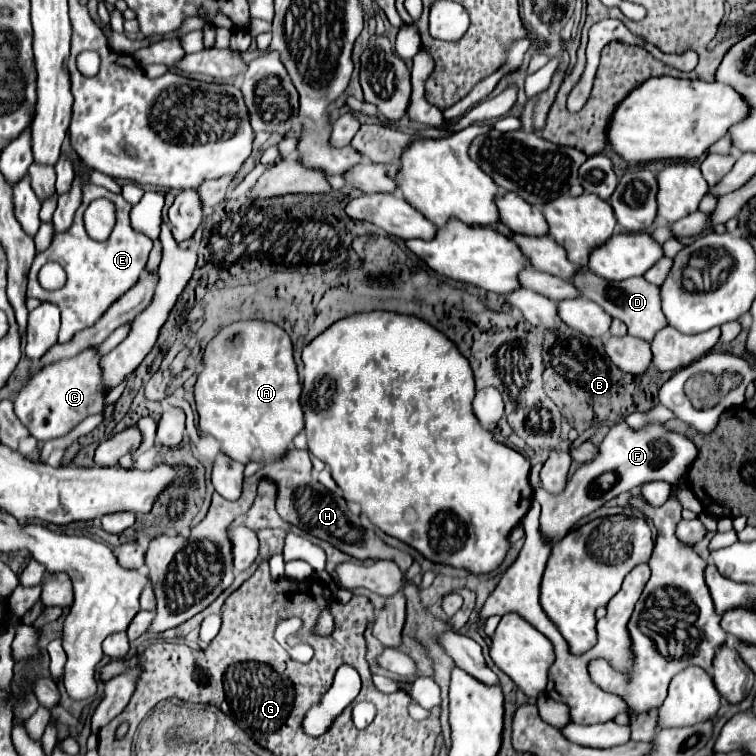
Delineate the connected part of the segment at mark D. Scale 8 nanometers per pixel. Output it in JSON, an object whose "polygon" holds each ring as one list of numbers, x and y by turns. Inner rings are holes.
{"polygon":[[581,272,573,278,573,282,581,290,583,298,597,302,609,316,625,322,629,328,629,336,651,342,655,334,667,326,667,318,661,308,661,288,653,286,645,278,627,278,625,282,609,282,593,272]]}

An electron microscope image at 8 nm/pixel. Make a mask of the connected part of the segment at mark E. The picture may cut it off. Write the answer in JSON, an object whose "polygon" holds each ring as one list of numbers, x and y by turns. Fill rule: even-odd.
{"polygon":[[85,184,83,202,81,202,79,210,75,212,75,220,73,220,71,228,55,234,51,238,49,248,35,256,33,266,29,270,27,296,39,298,43,302,53,302,61,310,59,342,69,342,75,332,79,332,87,326,93,326,97,322,97,318,101,318,103,312,139,280,139,274,143,272,149,252,153,248,153,240,149,236,133,230,129,212,131,212,131,204,125,202,125,198,121,198,121,194,115,194,101,186],[97,198,109,198,117,206,117,224,107,242,95,242,93,238,87,236,87,232,83,228,83,212],[47,262,59,262,63,266,63,270,67,272,67,284,61,290,55,290,51,294,47,294,47,290,43,290,37,282,37,272]]}

